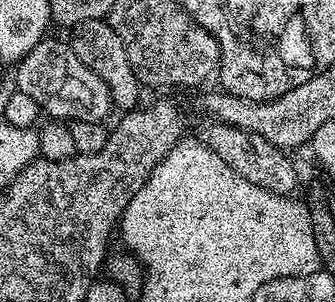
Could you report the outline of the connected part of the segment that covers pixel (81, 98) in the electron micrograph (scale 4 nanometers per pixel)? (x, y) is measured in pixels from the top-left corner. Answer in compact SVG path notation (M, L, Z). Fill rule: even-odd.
M53 36L45 37L25 58L20 59L16 70L16 86L21 95L34 100L49 119L90 121L103 123L108 110L113 109L112 97L106 84L72 50L67 41L59 42Z

